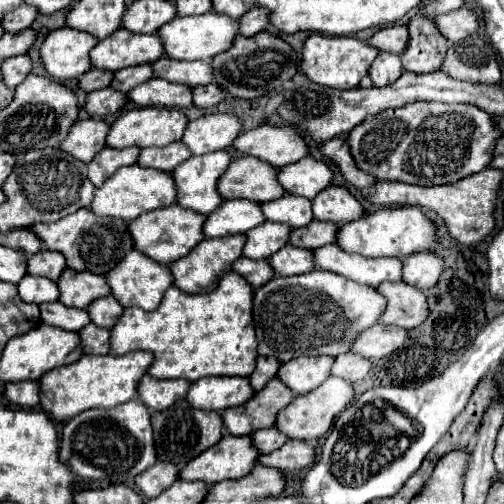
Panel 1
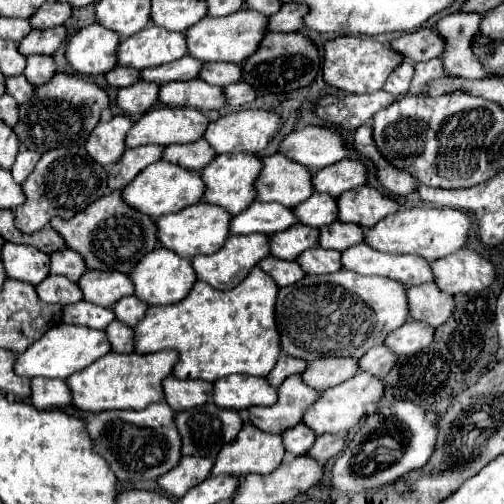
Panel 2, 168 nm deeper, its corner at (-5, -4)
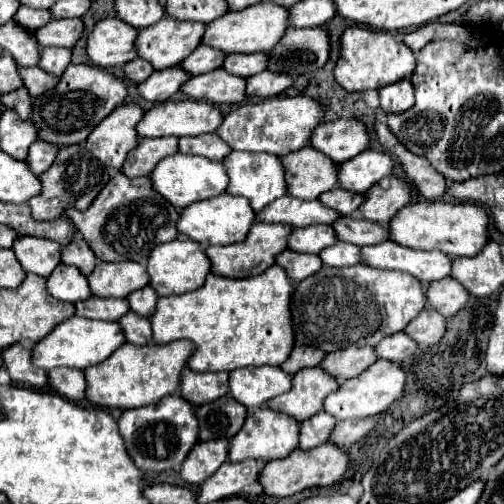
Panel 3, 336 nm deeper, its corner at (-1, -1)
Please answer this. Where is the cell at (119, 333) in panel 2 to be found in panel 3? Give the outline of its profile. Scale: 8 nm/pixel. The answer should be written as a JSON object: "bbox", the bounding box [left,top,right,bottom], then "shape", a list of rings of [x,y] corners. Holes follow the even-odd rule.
{"bbox":[119,313,151,345],"shape":[[[125,313],[125,317],[119,319],[121,331],[125,335],[127,343],[133,345],[147,345],[151,343],[151,329],[149,329],[149,321],[139,317],[137,313]]]}

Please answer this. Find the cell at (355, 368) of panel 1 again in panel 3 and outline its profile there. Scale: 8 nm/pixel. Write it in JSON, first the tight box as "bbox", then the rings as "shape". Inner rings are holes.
{"bbox":[375,331,417,363],"shape":[[[401,331],[401,333],[393,333],[393,335],[385,337],[385,339],[375,347],[375,353],[377,353],[379,359],[393,361],[393,363],[401,363],[405,357],[413,355],[415,349],[417,349],[415,341],[409,339],[409,337]]]}

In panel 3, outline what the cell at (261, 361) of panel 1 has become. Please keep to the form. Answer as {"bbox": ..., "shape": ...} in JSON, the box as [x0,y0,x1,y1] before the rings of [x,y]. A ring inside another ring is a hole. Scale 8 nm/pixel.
{"bbox":[281,347,325,375],"shape":[[[293,347],[289,359],[281,365],[281,369],[285,369],[285,373],[295,375],[297,369],[305,369],[305,367],[317,367],[321,363],[321,359],[325,357],[323,351],[319,349],[311,349],[311,347]]]}

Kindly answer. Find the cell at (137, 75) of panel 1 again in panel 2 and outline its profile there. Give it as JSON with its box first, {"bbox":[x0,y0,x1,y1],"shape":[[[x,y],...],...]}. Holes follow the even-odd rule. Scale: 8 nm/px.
{"bbox":[141,54,205,84],"shape":[[[187,54],[181,60],[163,64],[161,68],[141,70],[141,78],[149,80],[149,82],[157,82],[157,84],[167,84],[167,82],[173,82],[173,80],[193,80],[201,72],[203,64],[205,64],[203,60],[197,60],[197,58]]]}

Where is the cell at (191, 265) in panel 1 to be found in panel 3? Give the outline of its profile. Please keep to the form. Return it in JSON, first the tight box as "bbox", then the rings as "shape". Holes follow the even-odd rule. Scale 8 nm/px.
{"bbox":[205,223,291,279],"shape":[[[253,223],[247,237],[241,243],[231,243],[231,245],[223,245],[223,247],[207,247],[205,253],[211,261],[211,273],[221,275],[221,277],[229,277],[229,279],[241,279],[241,277],[253,277],[263,273],[269,265],[275,263],[275,255],[281,253],[287,243],[287,235],[291,233],[289,225],[267,225],[267,223]]]}

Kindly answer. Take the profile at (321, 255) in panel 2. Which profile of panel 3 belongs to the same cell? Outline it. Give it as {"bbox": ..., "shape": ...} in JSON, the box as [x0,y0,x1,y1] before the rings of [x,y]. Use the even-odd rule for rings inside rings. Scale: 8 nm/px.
{"bbox":[319,241,361,267],"shape":[[[337,241],[337,245],[331,245],[329,249],[323,249],[319,257],[323,265],[329,265],[329,267],[349,267],[361,261],[359,247],[351,243],[341,243],[341,241]]]}

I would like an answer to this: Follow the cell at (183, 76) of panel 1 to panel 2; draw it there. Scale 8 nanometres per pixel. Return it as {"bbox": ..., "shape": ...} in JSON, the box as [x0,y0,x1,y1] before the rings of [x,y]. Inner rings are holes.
{"bbox":[201,62,243,86],"shape":[[[207,62],[201,70],[201,78],[215,86],[229,86],[237,80],[241,80],[243,66],[231,64],[231,62]]]}

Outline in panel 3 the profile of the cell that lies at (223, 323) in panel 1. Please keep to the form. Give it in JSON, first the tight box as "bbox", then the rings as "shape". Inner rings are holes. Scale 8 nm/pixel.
{"bbox":[151,265,293,371],"shape":[[[271,265],[265,273],[247,279],[225,279],[213,273],[207,275],[203,287],[183,293],[161,297],[157,301],[155,313],[151,315],[151,329],[153,341],[157,345],[189,339],[195,343],[193,355],[187,361],[187,367],[193,371],[233,371],[239,367],[261,367],[261,365],[281,365],[293,347],[293,327],[291,327],[291,313],[289,313],[289,299],[291,299],[293,283],[285,275],[279,265]]]}

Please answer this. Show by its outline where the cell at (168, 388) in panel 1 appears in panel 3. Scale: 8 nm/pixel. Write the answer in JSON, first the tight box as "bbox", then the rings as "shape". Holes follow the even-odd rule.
{"bbox":[179,369,229,405],"shape":[[[191,369],[181,371],[179,395],[191,405],[203,405],[215,401],[227,393],[229,373],[193,373]]]}

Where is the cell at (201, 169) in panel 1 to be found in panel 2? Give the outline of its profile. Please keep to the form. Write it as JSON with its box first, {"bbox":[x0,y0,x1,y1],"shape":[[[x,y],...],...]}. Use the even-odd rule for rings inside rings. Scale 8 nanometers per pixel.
{"bbox":[201,152,263,214],"shape":[[[249,152],[219,154],[217,160],[213,160],[213,164],[209,164],[209,168],[203,168],[203,172],[201,172],[201,176],[203,176],[205,184],[207,184],[207,192],[205,192],[203,200],[209,202],[209,204],[211,202],[219,204],[231,214],[247,210],[257,198],[255,182],[259,178],[261,170],[263,170],[263,162],[255,154],[249,154]]]}

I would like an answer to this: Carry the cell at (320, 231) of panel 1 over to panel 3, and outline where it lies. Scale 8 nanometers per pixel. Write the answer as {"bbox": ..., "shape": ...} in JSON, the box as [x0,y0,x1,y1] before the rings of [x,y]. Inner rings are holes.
{"bbox":[331,217,387,245],"shape":[[[341,217],[341,221],[335,221],[331,225],[337,233],[339,241],[353,243],[353,245],[377,245],[387,241],[387,229],[383,225],[377,225],[367,219],[353,219],[353,217]]]}

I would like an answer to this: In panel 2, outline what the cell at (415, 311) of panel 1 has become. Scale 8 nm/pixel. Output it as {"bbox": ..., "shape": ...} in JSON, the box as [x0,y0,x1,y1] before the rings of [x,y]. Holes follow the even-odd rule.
{"bbox":[407,282,455,328],"shape":[[[435,282],[407,288],[407,298],[409,298],[411,318],[425,320],[427,324],[433,324],[433,328],[447,322],[455,308],[453,296],[439,290]]]}

